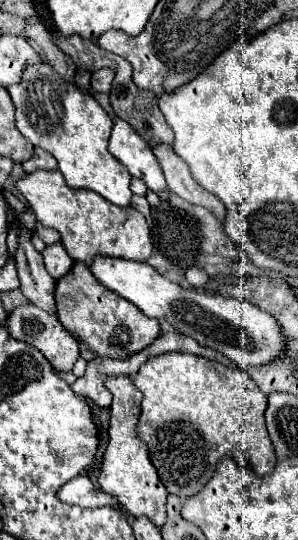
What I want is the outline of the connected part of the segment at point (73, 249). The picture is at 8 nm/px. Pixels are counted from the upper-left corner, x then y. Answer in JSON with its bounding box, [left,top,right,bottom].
[18,170,152,264]

